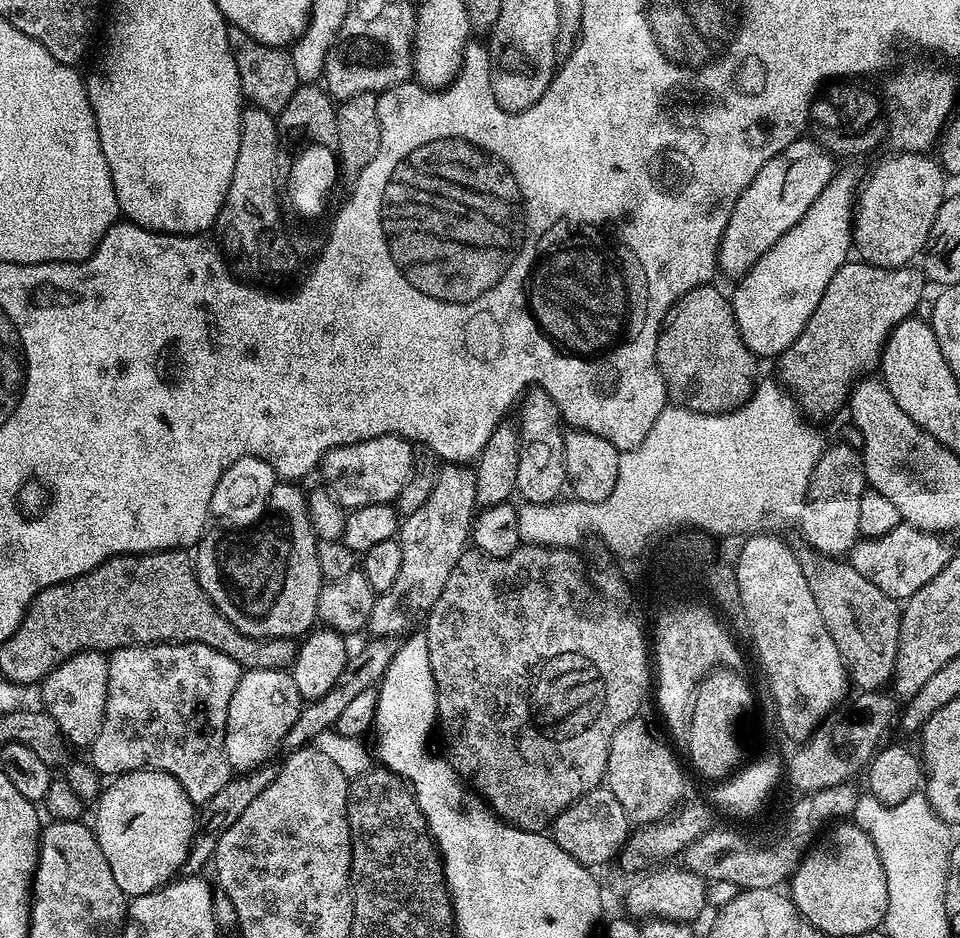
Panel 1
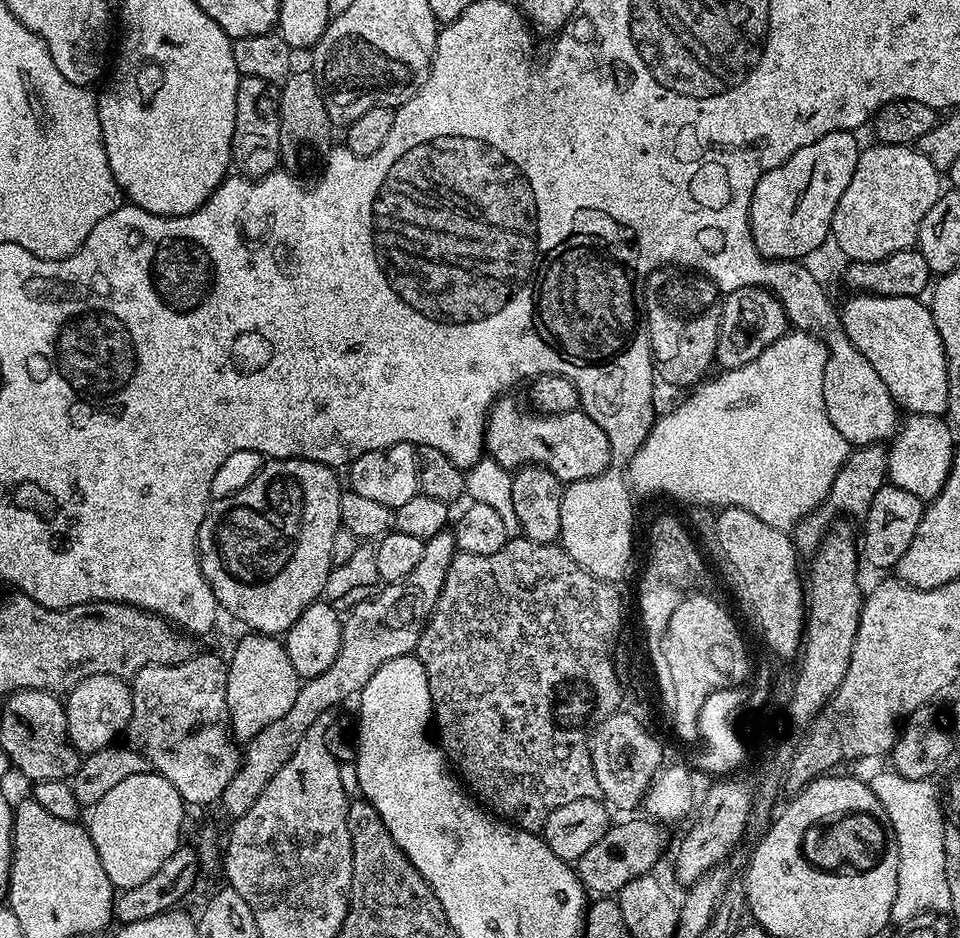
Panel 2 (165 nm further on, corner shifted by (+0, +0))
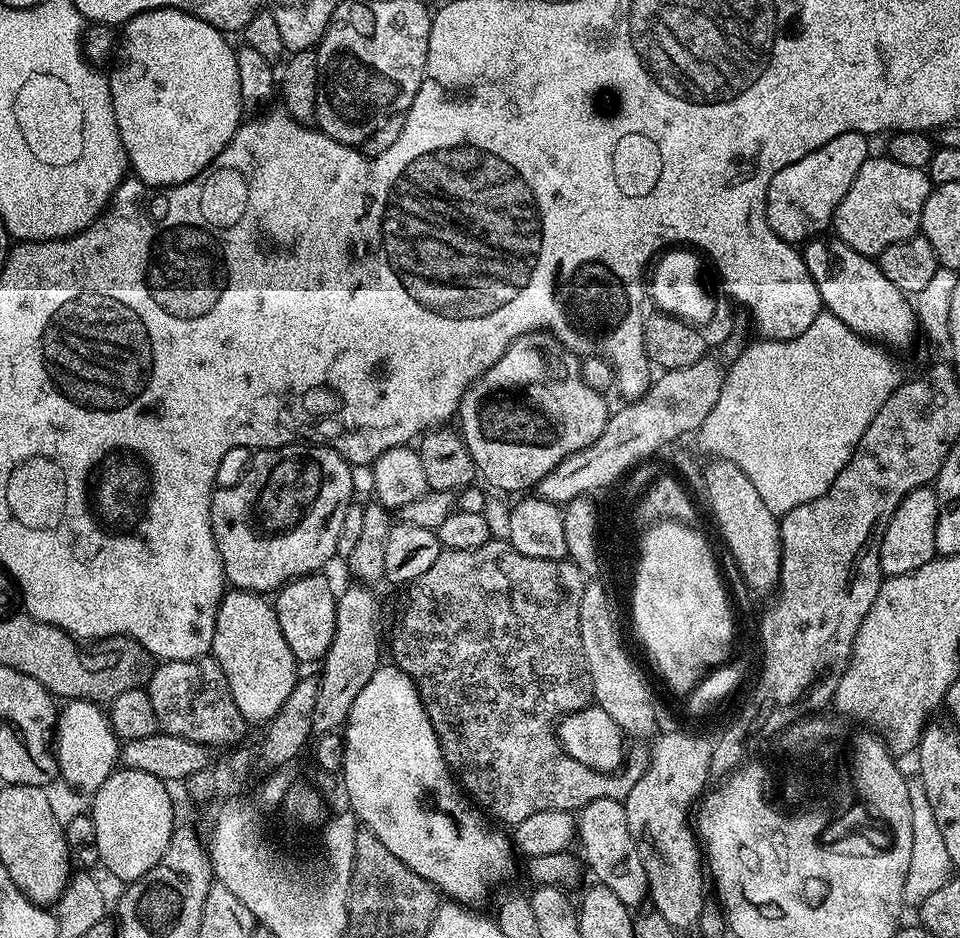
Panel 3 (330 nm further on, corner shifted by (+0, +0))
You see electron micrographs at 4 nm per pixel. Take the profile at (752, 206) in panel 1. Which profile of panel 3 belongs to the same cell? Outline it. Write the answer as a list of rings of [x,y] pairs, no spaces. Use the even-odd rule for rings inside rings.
[[[863,132],[838,134],[826,146],[806,154],[806,158],[798,158],[798,162],[778,170],[770,178],[770,190],[766,194],[770,230],[793,246],[827,233],[824,231],[832,228],[832,215],[838,202],[842,202],[846,190],[850,190],[850,182],[854,182],[858,170],[870,158],[868,140]]]

